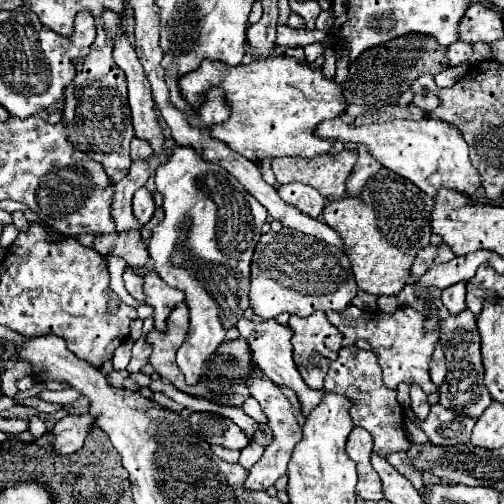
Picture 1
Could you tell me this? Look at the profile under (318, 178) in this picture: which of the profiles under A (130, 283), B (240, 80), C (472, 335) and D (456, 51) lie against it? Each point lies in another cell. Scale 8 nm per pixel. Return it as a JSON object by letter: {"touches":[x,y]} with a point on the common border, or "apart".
{"A":"apart","B":{"touches":[300,157]},"C":"apart","D":"apart"}

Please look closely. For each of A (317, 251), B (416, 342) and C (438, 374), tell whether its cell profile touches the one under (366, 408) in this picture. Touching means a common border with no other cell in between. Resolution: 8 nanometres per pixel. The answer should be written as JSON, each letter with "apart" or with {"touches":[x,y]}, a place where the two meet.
{"A":"apart","B":{"touches":[381,371]},"C":"apart"}

